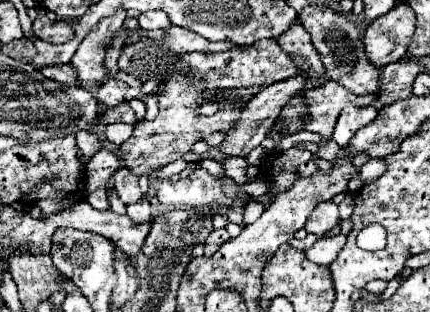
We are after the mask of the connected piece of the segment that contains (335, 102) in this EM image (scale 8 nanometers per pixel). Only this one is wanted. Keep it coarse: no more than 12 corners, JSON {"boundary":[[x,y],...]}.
{"boundary":[[338,82],[306,90],[304,130],[330,140],[346,104],[376,100],[356,96]]}

